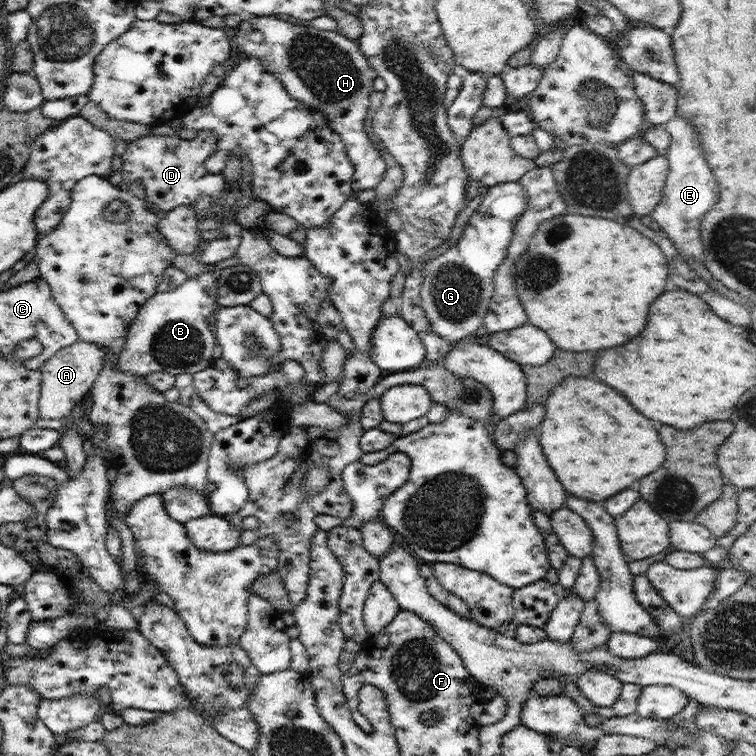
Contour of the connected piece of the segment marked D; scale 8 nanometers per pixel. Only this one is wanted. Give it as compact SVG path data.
M198 130L193 140L183 140L177 136L155 136L149 133L134 140L121 156L122 180L127 183L140 182L146 191L145 199L159 206L162 211L170 211L182 205L194 205L198 197L208 195L218 203L226 197L228 187L221 174L210 174L206 170L206 159L214 153L217 139L212 130Z

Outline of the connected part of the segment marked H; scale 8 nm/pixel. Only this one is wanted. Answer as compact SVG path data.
M277 15L244 16L234 29L237 50L246 54L246 58L262 60L264 70L274 74L294 100L326 116L330 128L344 142L348 158L354 165L352 189L359 191L376 187L382 181L387 166L380 150L364 130L364 125L369 96L374 91L372 83L377 74L362 55L358 42L341 32L288 22Z

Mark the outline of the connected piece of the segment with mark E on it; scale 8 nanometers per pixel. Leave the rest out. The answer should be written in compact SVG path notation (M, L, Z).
M677 115L665 124L665 128L671 139L670 147L665 154L668 159L669 173L666 177L662 200L650 215L664 228L664 232L668 234L668 238L674 242L674 246L680 250L682 256L704 258L704 248L702 248L704 242L700 242L702 236L698 232L700 232L702 218L718 202L718 182L706 164L706 158L700 148L698 132L694 130L691 122L686 121L686 117Z

